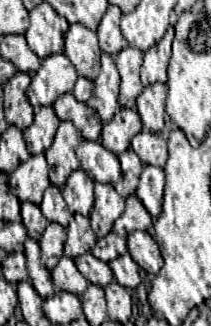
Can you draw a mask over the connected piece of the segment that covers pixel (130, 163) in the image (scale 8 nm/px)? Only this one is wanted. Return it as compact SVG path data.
M125 150L123 154L119 154L119 160L121 160L121 180L115 182L113 186L123 198L127 198L129 194L135 192L135 188L139 184L143 164L133 150Z

